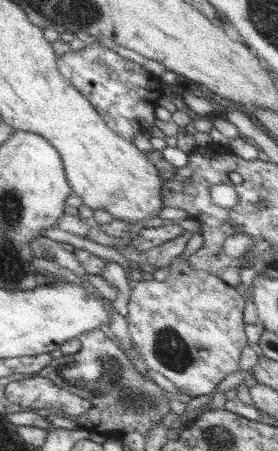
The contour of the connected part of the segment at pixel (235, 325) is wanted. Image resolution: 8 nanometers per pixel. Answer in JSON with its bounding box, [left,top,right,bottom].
[126,254,248,397]

